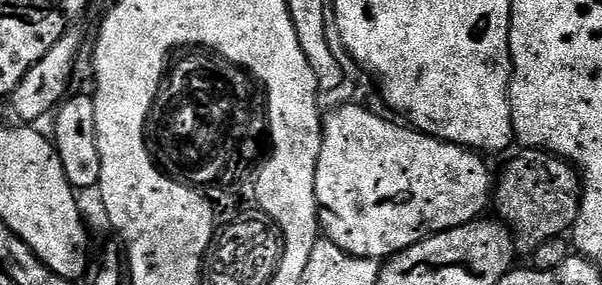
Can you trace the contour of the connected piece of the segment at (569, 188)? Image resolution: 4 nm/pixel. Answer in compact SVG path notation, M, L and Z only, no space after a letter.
M524 148L519 151L517 158L508 162L504 175L499 175L494 186L494 210L498 213L499 221L503 222L514 235L514 246L517 251L531 252L541 246L546 240L567 235L576 224L576 217L580 211L580 192L582 183L575 166L565 162L562 158L548 153L546 150Z

